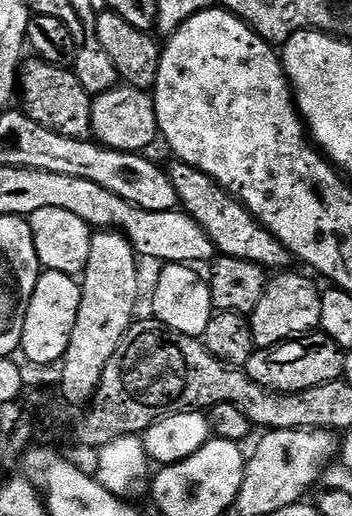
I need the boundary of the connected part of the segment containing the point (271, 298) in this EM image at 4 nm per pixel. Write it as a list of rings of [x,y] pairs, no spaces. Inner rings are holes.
[[[286,270],[269,281],[264,290],[264,298],[256,305],[256,310],[249,313],[250,329],[254,339],[255,349],[275,348],[278,344],[284,344],[288,340],[296,340],[307,334],[313,333],[320,325],[320,302],[322,292],[306,276],[297,276],[294,270]]]

